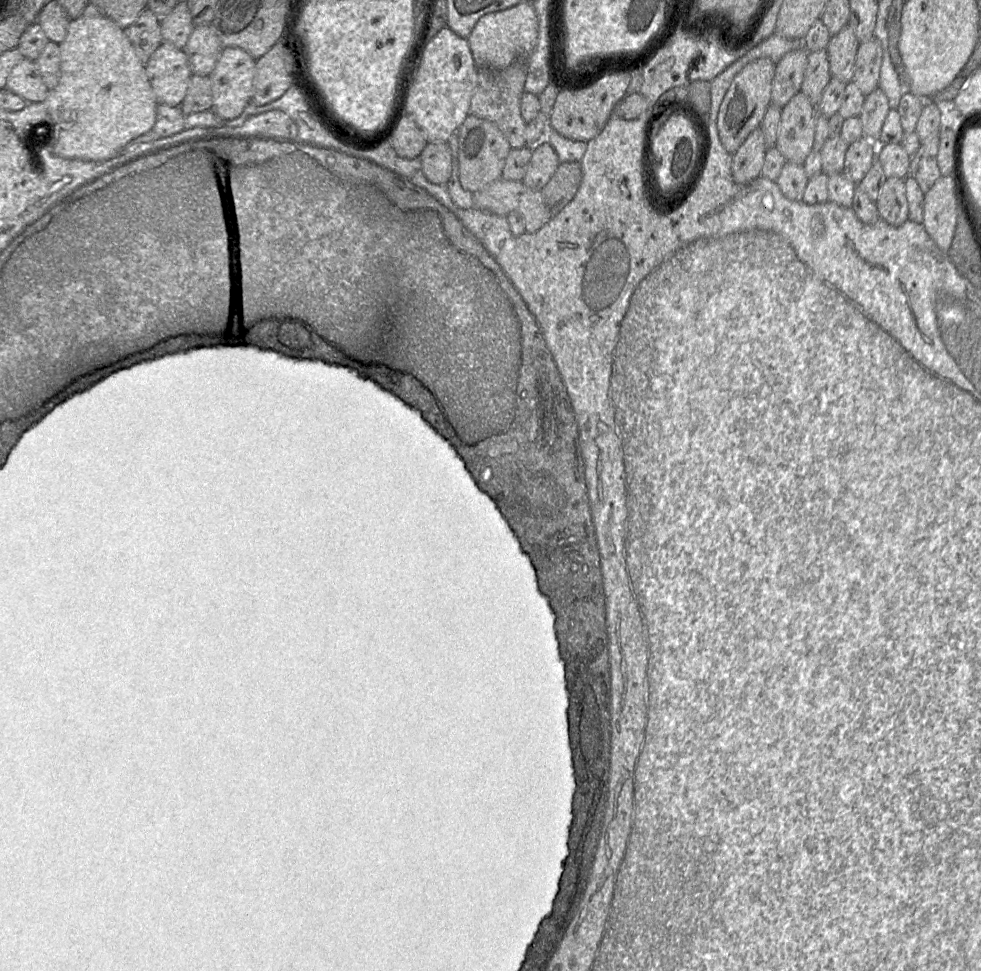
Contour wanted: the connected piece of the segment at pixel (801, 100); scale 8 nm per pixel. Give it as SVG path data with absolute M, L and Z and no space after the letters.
M801 91L781 110L776 147L788 162L803 165L813 149L817 106Z

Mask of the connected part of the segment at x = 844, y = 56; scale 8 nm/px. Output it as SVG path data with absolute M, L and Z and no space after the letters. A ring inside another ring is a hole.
M848 24L830 37L826 51L831 78L845 83L852 81L859 44L853 29Z

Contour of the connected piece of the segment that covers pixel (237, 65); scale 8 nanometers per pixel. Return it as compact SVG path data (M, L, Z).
M223 48L210 74L212 110L220 118L238 117L252 99L256 60L239 48Z

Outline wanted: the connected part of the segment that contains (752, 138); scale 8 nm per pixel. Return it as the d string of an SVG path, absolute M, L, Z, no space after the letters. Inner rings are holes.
M761 127L753 130L733 154L732 177L740 184L749 183L760 175L764 165L767 145Z

